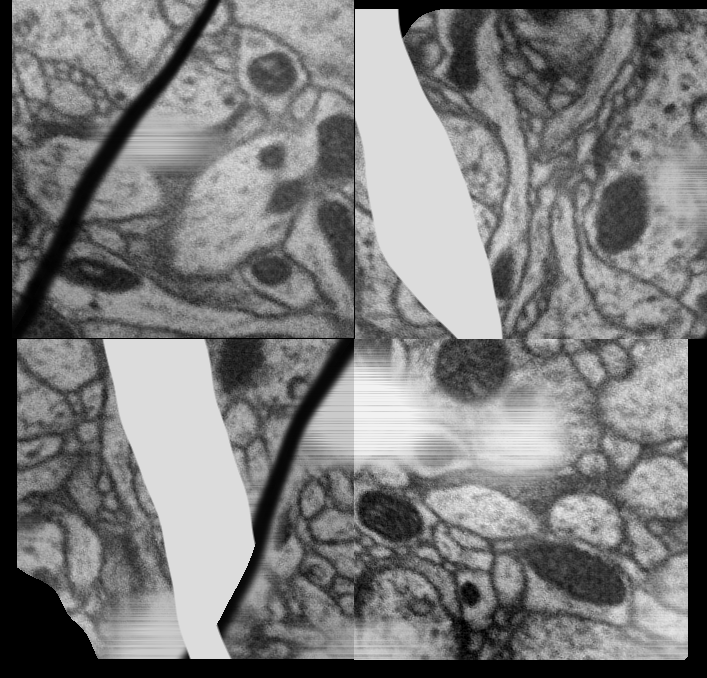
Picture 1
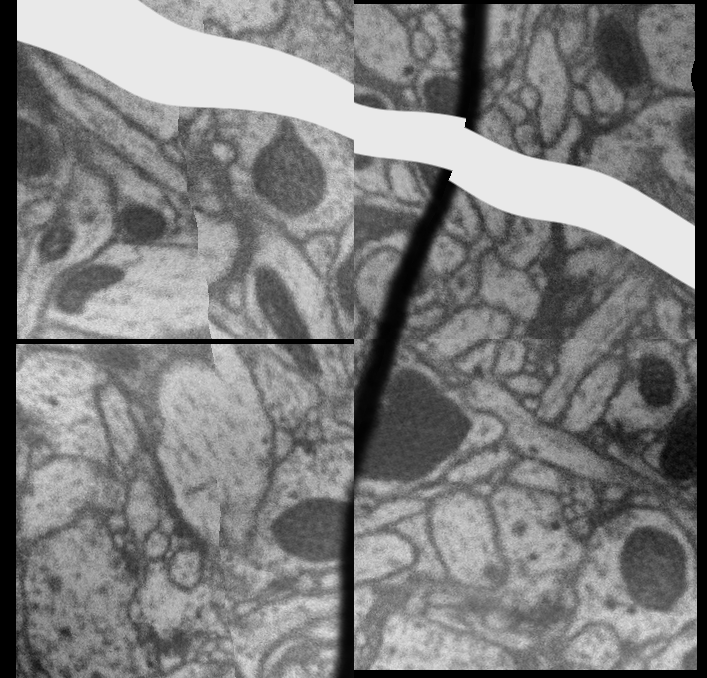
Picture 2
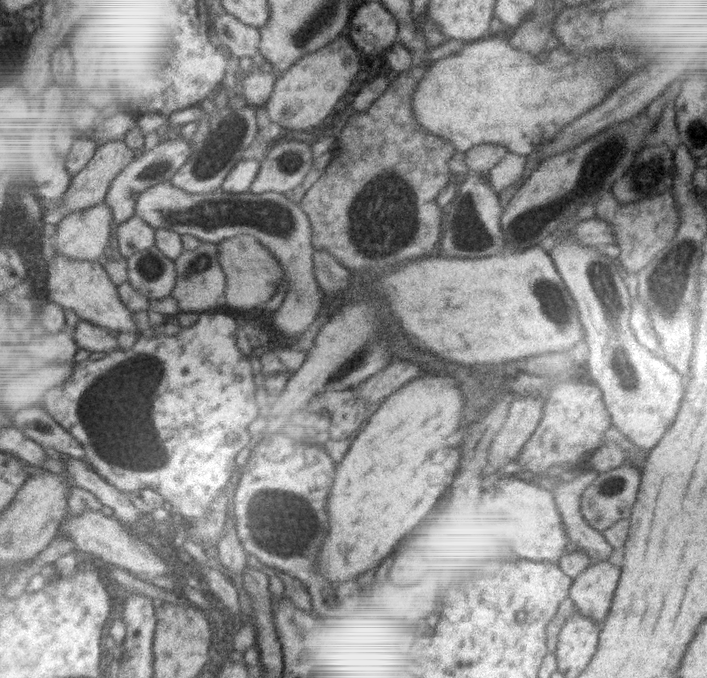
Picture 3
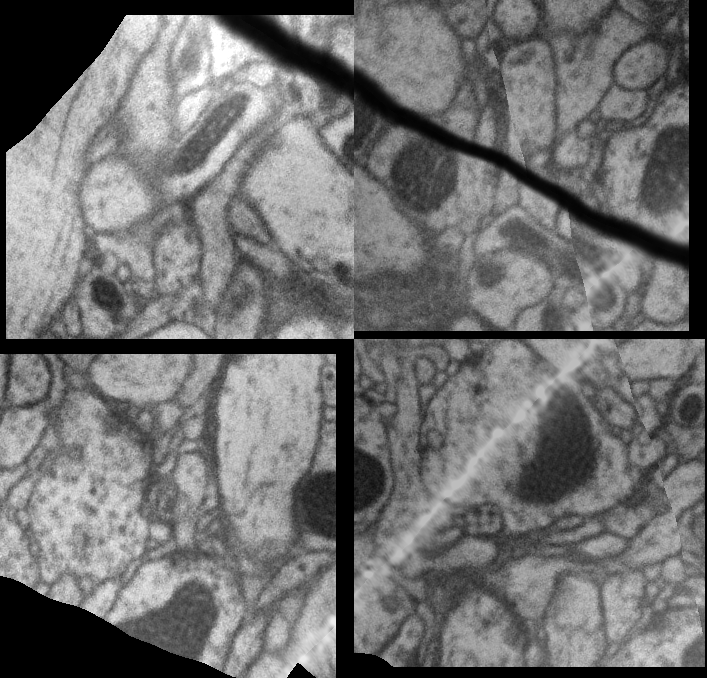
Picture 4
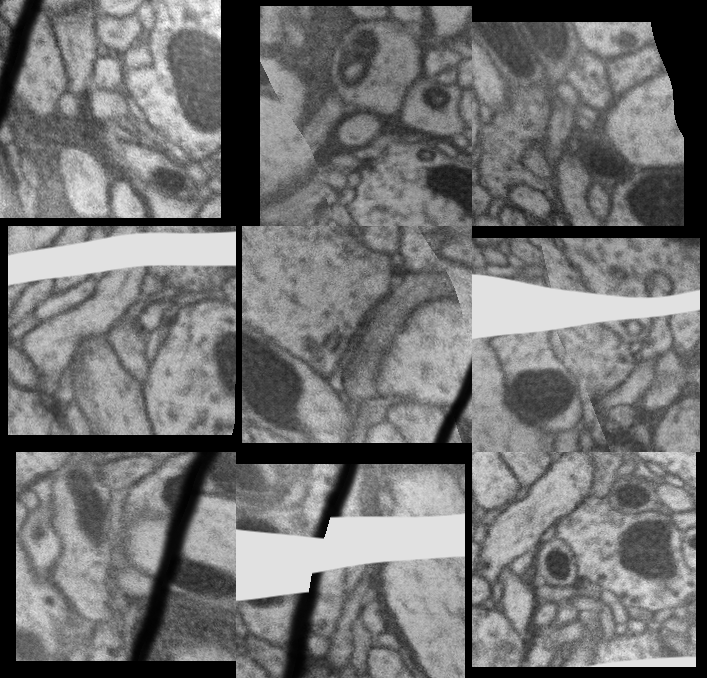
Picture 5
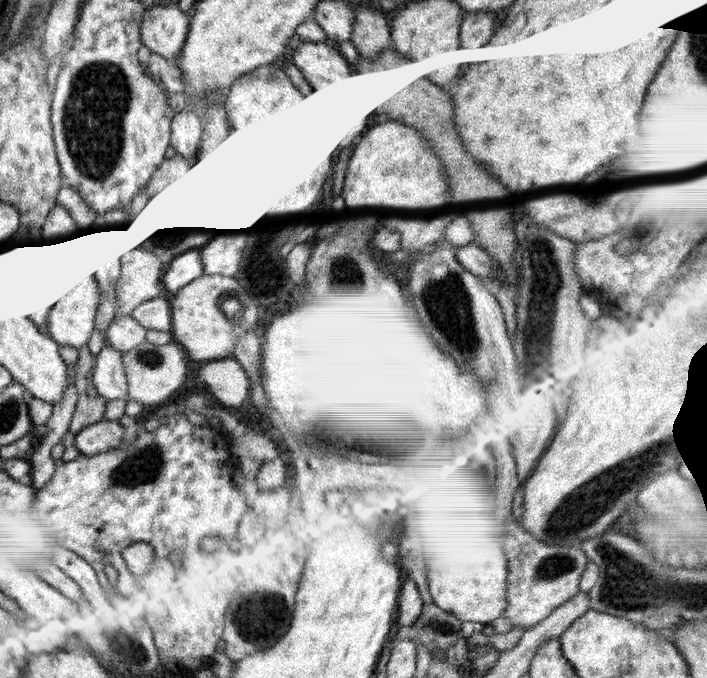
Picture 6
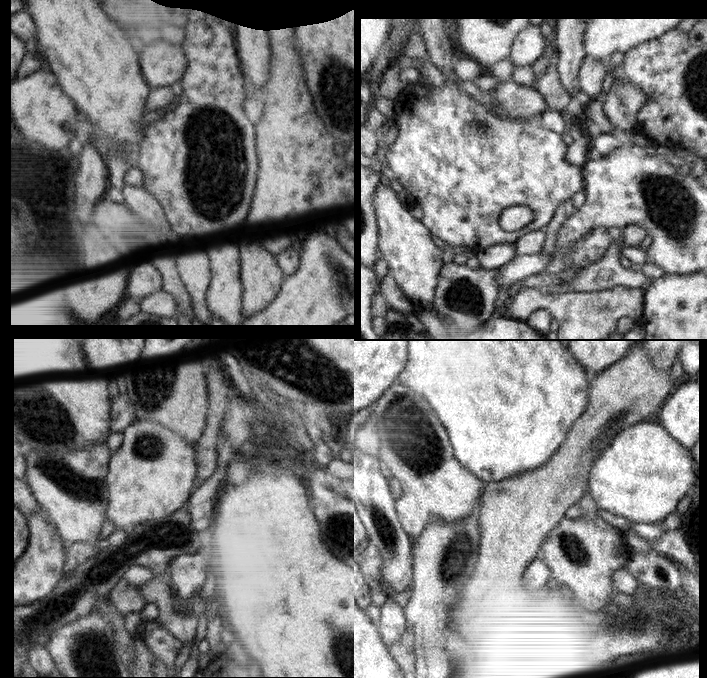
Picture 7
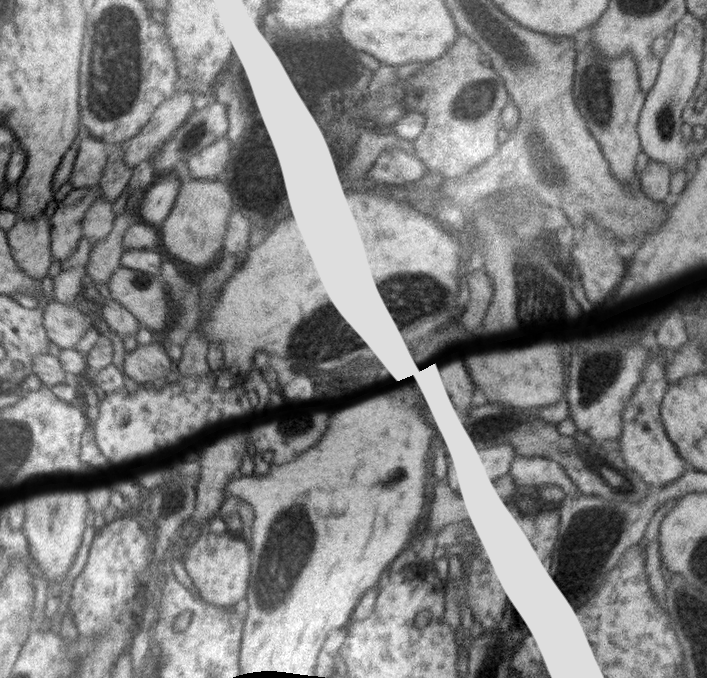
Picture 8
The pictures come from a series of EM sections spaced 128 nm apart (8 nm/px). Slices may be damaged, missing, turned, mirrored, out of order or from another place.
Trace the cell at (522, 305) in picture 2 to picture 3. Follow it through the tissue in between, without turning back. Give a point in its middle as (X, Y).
(82, 235)

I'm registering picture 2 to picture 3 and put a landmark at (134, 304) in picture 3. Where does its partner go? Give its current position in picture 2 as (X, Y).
(429, 331)

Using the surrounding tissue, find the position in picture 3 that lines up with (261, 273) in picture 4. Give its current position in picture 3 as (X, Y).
(487, 391)

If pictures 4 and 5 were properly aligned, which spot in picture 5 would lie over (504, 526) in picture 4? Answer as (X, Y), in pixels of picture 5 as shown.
(674, 340)

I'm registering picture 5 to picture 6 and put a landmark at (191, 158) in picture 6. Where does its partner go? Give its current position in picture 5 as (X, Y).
(103, 103)

